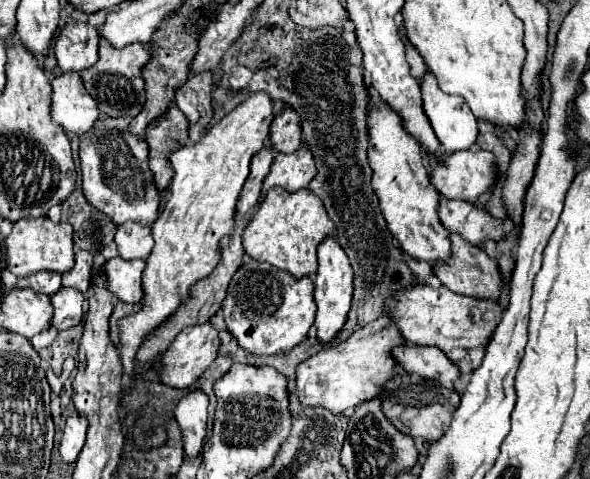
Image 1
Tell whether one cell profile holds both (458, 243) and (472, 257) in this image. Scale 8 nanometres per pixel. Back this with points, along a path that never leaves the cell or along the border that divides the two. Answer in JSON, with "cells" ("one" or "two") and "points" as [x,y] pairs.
{"cells":"one","points":[[464,252]]}

